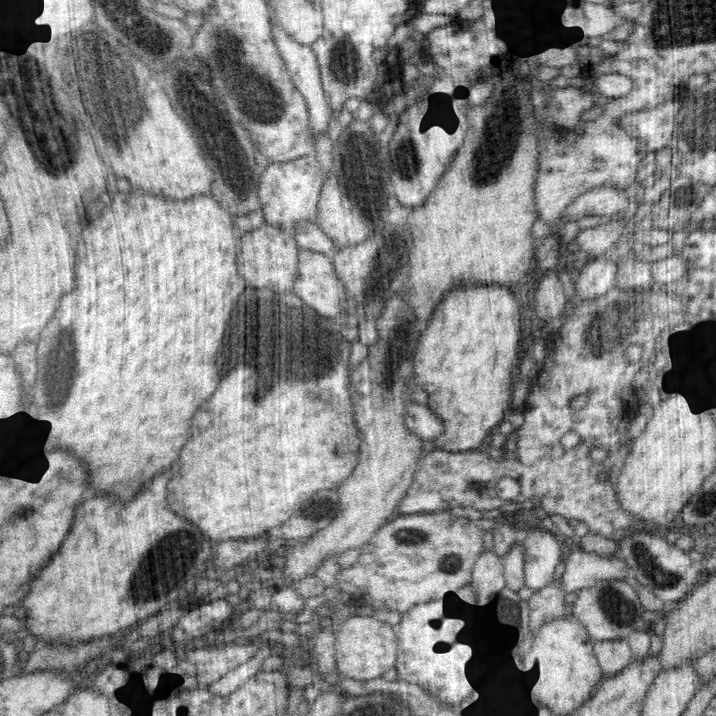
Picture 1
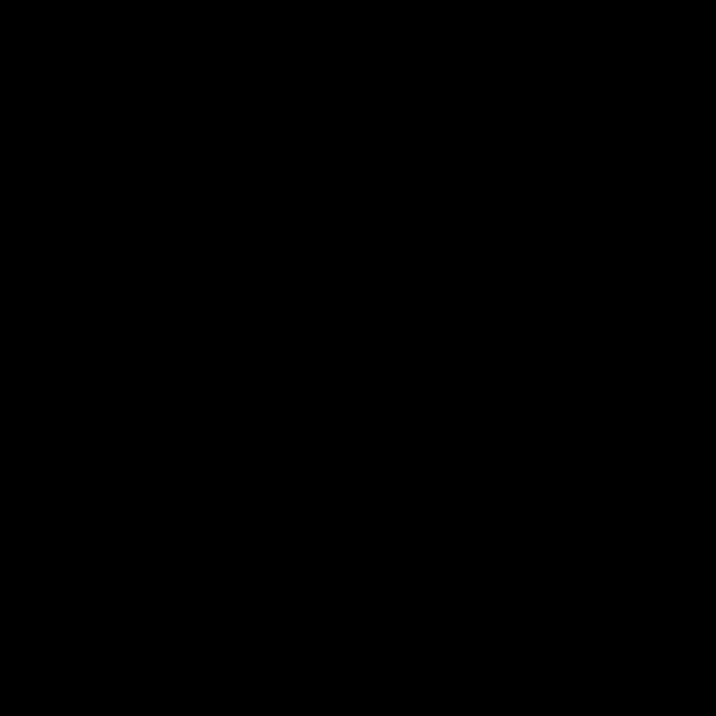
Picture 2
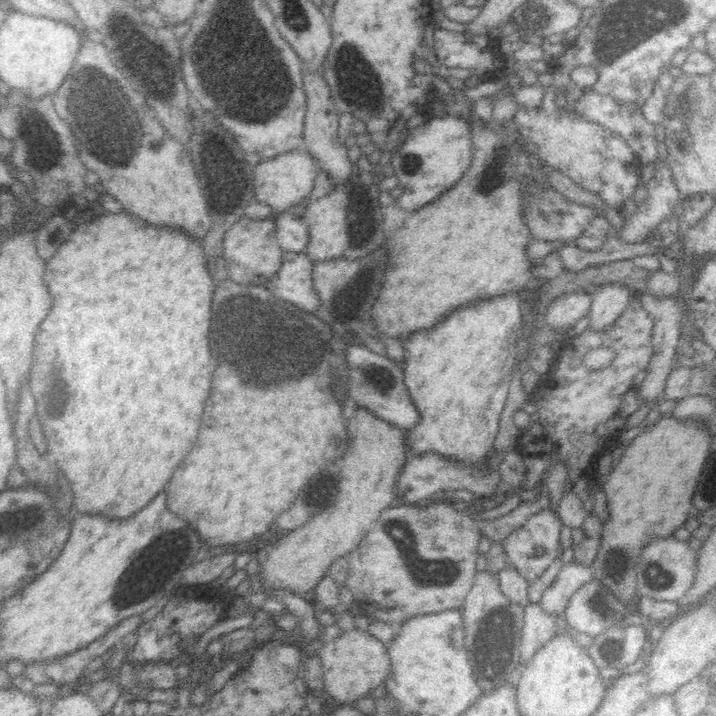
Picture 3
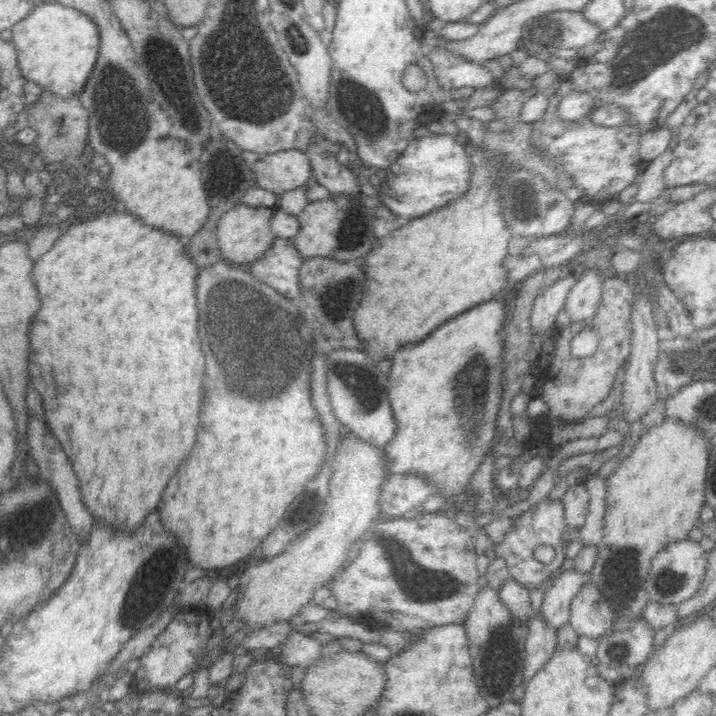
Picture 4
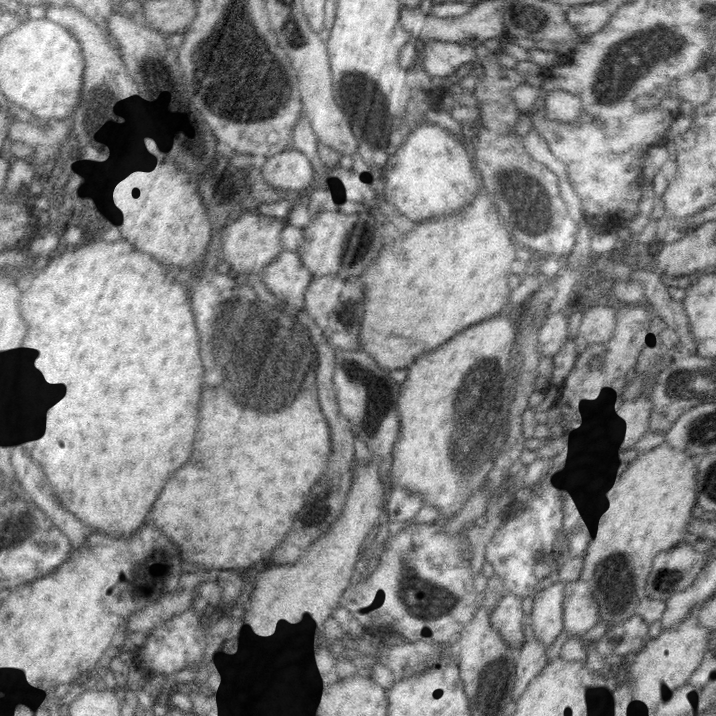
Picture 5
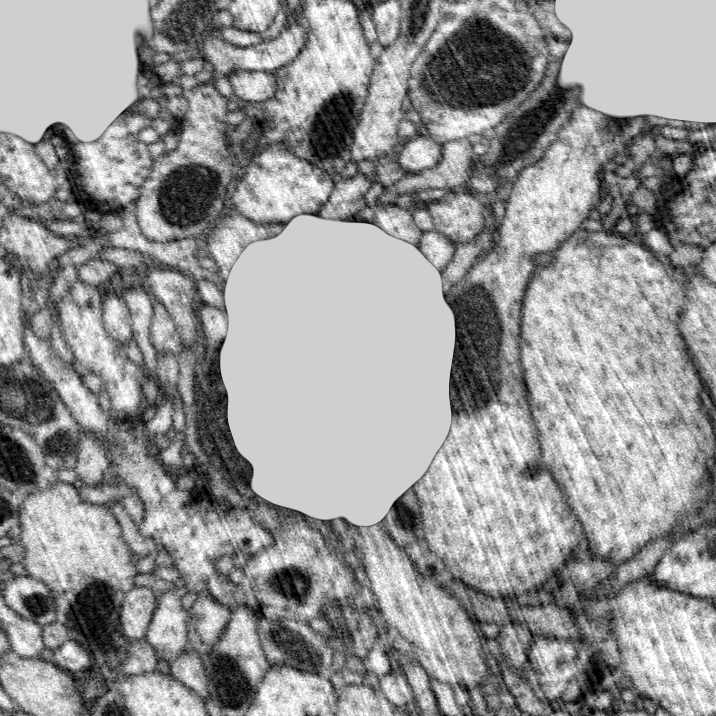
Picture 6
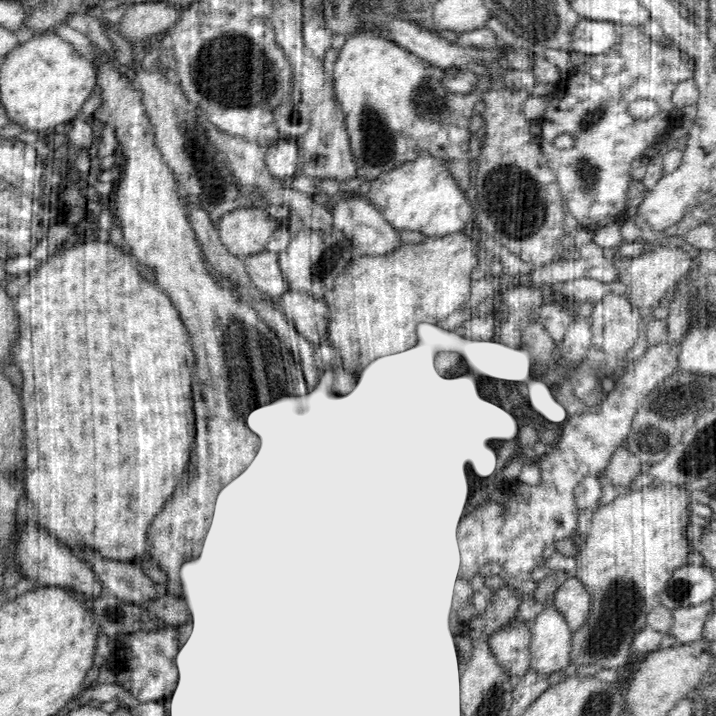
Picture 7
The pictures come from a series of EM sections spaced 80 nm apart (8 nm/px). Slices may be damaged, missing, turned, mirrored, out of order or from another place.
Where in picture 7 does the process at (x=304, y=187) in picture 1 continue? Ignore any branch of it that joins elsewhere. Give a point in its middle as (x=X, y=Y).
(x=283, y=160)

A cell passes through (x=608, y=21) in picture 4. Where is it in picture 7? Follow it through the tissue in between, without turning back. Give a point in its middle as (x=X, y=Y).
(x=591, y=38)

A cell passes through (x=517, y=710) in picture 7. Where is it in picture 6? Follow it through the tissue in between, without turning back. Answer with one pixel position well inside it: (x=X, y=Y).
(x=188, y=667)

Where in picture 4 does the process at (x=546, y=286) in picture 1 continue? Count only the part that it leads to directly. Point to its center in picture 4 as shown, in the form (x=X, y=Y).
(x=550, y=301)

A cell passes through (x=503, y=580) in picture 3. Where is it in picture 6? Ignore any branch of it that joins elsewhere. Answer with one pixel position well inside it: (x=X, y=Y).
(x=207, y=619)

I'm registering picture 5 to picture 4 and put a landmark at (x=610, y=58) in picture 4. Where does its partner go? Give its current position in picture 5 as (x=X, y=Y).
(x=597, y=61)

